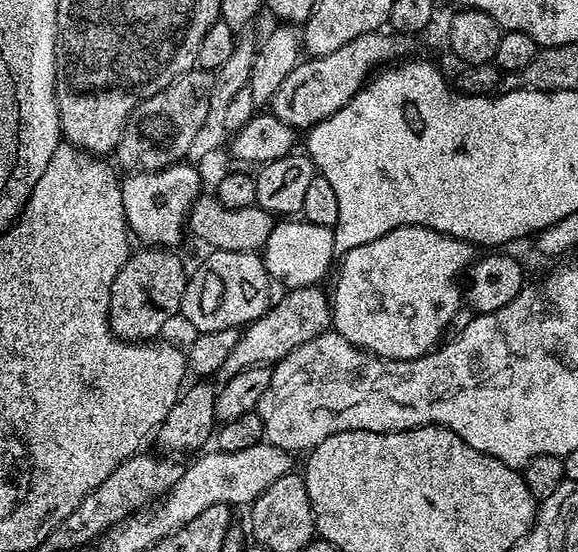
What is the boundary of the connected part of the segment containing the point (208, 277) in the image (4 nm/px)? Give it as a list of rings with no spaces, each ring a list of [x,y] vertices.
[[[212,250],[207,254],[209,256],[196,269],[191,269],[180,306],[182,316],[196,327],[197,333],[227,328],[240,330],[268,311],[274,281],[257,253]]]

